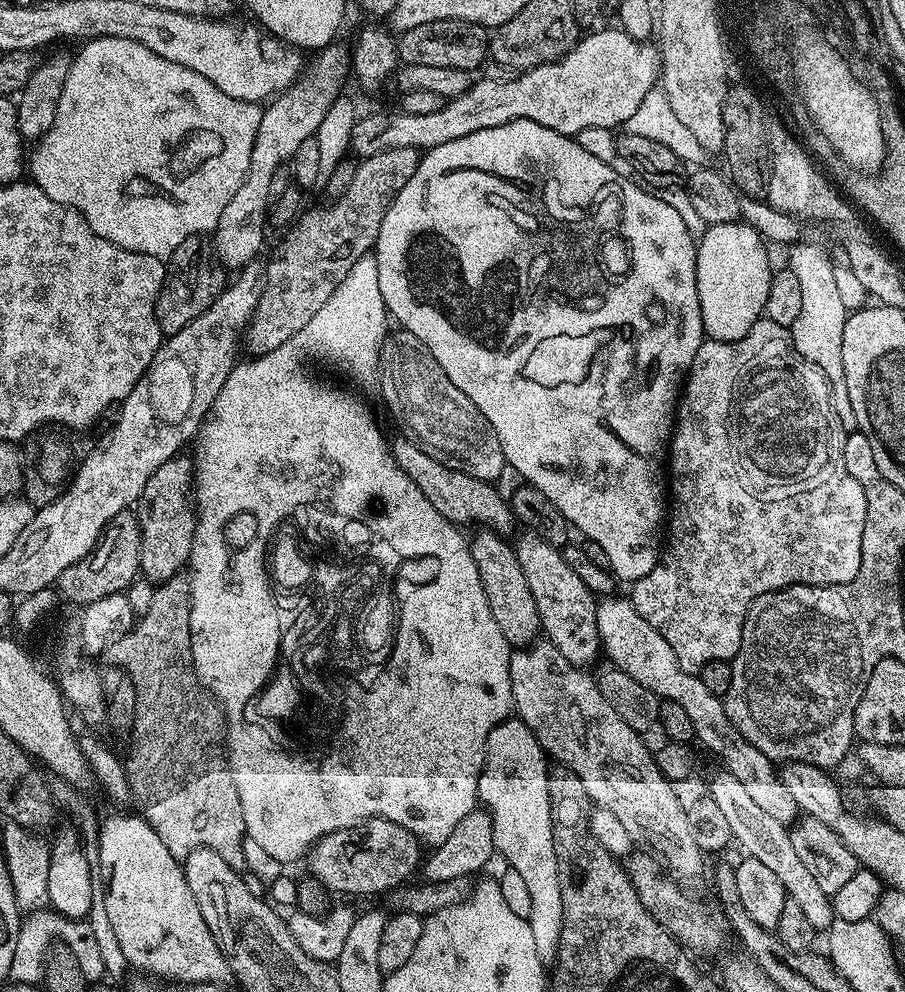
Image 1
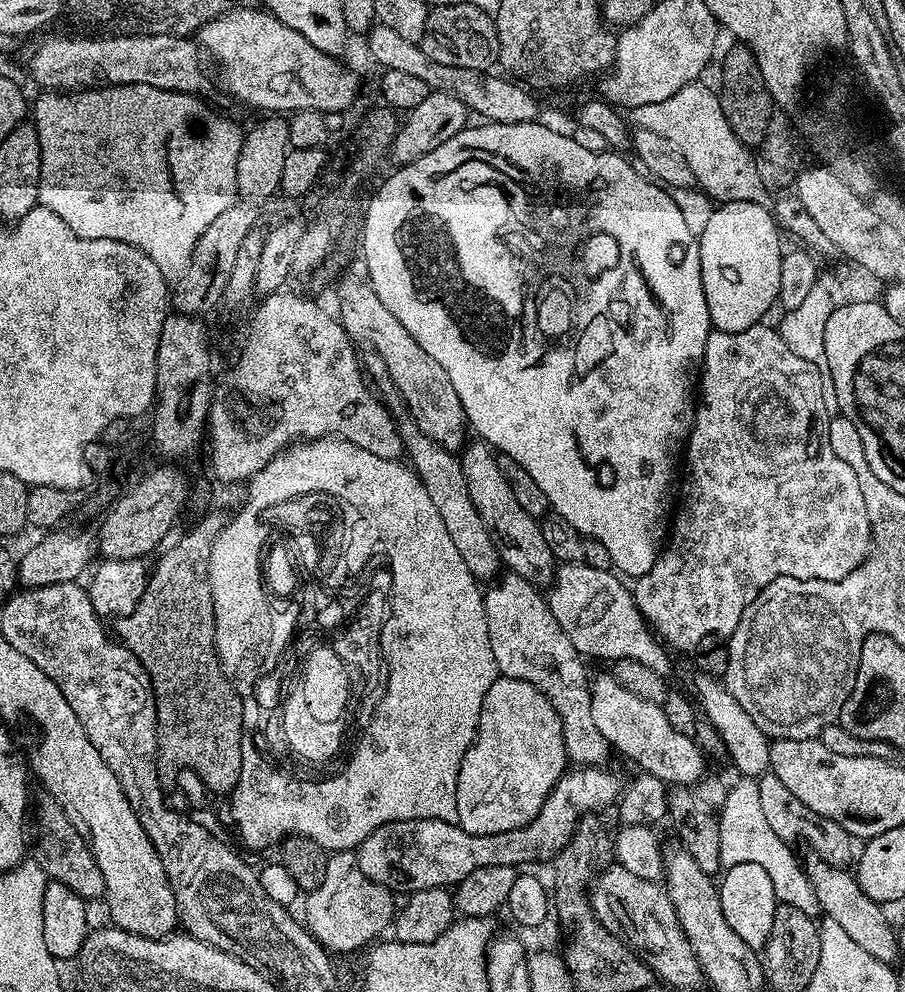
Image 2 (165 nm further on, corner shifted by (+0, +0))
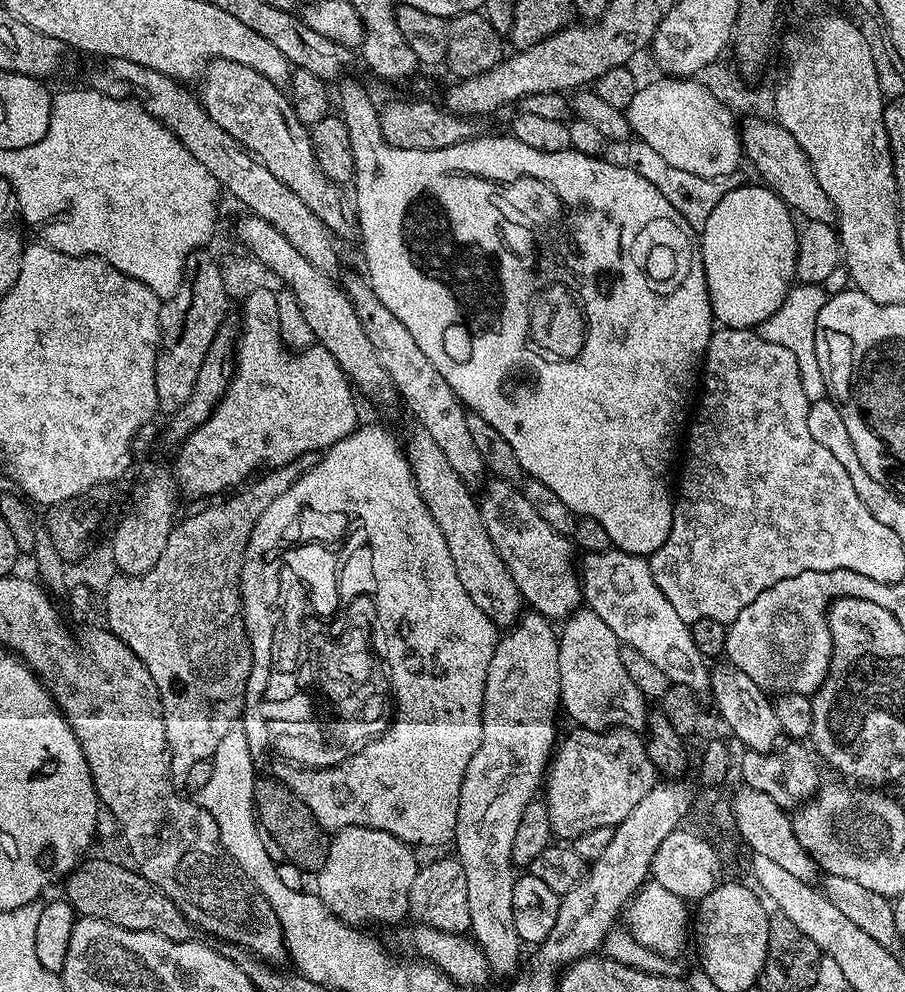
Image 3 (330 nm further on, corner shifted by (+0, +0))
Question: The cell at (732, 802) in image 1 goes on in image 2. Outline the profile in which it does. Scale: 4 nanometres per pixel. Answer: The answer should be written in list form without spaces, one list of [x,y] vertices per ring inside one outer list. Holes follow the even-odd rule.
[[[604,670],[601,676],[591,677],[590,691],[594,726],[602,730],[602,736],[615,751],[617,748],[624,752],[626,759],[633,760],[640,772],[656,775],[668,786],[692,786],[705,777],[704,749],[693,737],[670,726],[661,705],[646,702],[646,698],[638,698],[638,694],[630,694],[630,690],[619,684],[608,670]]]

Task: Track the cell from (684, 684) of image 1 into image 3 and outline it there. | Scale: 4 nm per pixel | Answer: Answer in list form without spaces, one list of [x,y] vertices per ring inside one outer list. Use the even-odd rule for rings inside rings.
[[[495,478],[487,484],[484,497],[481,495],[478,500],[482,522],[486,522],[486,534],[490,534],[494,550],[506,562],[506,570],[510,570],[525,605],[553,622],[567,620],[582,604],[578,564],[572,561],[574,548],[569,537],[550,530],[534,506],[526,502],[523,491]]]

